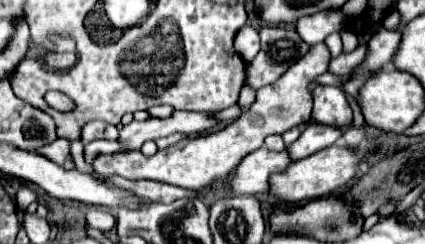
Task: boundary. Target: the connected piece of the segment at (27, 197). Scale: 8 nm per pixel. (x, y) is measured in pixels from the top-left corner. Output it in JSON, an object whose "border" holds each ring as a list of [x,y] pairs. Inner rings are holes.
{"border":[[[21,188],[19,192],[17,192],[17,204],[19,204],[19,208],[21,210],[25,210],[31,202],[35,202],[37,200],[37,194],[33,192],[33,190],[29,190],[29,188]]]}

